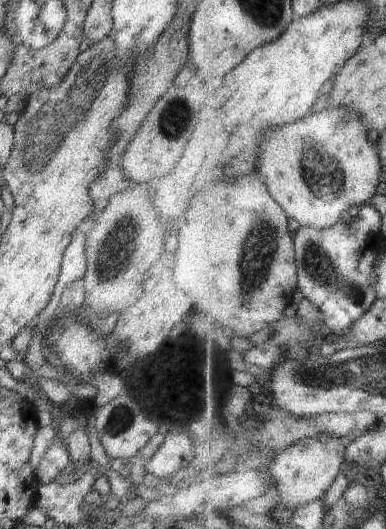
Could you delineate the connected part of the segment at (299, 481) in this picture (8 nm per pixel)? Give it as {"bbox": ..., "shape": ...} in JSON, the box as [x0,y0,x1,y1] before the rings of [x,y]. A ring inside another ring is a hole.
{"bbox":[272,434,348,513],"shape":[[[320,434],[316,438],[302,440],[296,446],[284,450],[282,454],[277,454],[272,465],[282,496],[280,505],[295,513],[300,507],[310,507],[316,500],[324,499],[340,471],[345,470],[347,448],[348,442],[338,434]]]}

